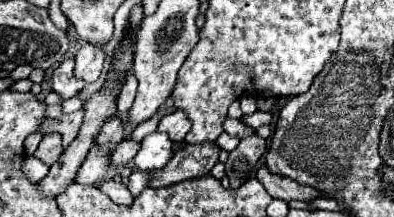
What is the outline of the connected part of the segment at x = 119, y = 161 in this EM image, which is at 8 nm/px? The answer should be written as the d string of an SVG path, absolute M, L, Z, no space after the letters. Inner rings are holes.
M126 139L126 141L120 143L120 145L116 147L116 151L112 153L112 163L114 163L116 167L124 167L130 159L134 159L134 155L138 153L138 149L140 149L140 143L136 143L136 141L132 141L132 139Z

